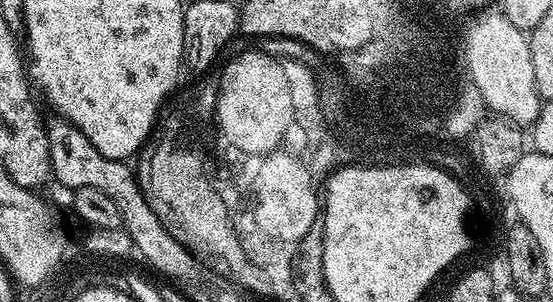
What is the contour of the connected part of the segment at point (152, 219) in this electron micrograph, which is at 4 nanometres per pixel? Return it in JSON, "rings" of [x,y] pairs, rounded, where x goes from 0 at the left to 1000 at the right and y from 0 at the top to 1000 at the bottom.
{"rings":[[[108,387],[87,397],[81,437],[89,457],[98,596],[105,593],[114,616],[125,619],[127,636],[177,619],[181,632],[193,639],[193,652],[201,652],[201,666],[208,666],[212,702],[219,712],[217,748],[233,781],[233,801],[242,834],[248,828],[288,907],[300,911],[306,924],[347,917],[351,834],[344,831],[311,762],[306,768],[298,755],[300,728],[297,722],[291,728],[277,702],[278,675],[273,669],[271,649],[259,629],[257,609],[255,619],[248,609],[248,593],[241,583],[241,566],[233,556],[235,543],[228,530],[186,520],[186,507],[179,507],[179,493],[172,493],[172,480],[165,480],[165,467],[157,467],[157,454],[134,407],[123,407]]]}

